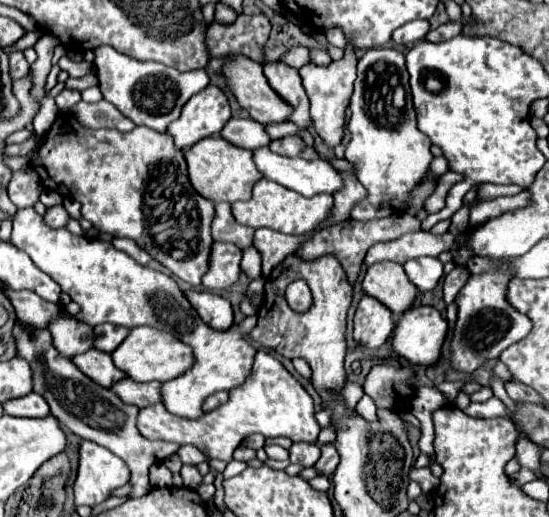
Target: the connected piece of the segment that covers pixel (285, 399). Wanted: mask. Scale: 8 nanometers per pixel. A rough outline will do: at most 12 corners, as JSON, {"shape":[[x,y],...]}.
{"shape":[[261,349],[201,419],[141,409],[147,439],[231,461],[251,433],[315,443],[311,395]]}

